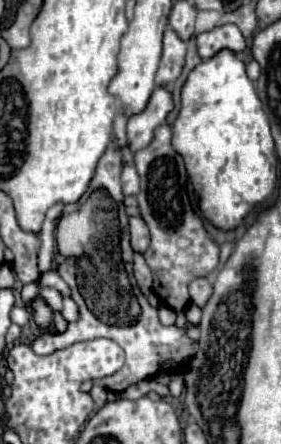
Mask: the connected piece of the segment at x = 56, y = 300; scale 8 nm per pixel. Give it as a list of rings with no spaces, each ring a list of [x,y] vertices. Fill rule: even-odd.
[[[41,287],[39,294],[53,310],[61,313],[63,309],[62,296],[56,289]]]

